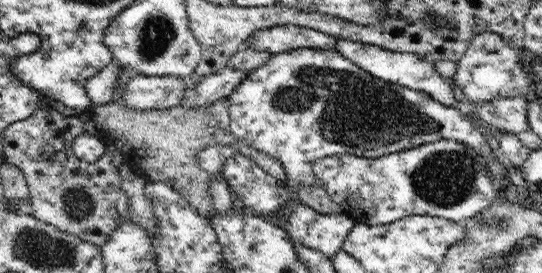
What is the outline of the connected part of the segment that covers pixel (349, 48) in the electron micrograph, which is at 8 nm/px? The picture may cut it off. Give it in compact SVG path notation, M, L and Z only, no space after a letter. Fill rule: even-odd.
M335 37L335 48L350 62L363 68L376 78L405 86L406 88L425 92L429 94L436 102L442 106L452 107L454 100L454 90L447 82L445 77L435 72L431 63L423 60L419 54L415 52L395 52L393 50L387 51L371 44L351 41L350 39L341 39Z

